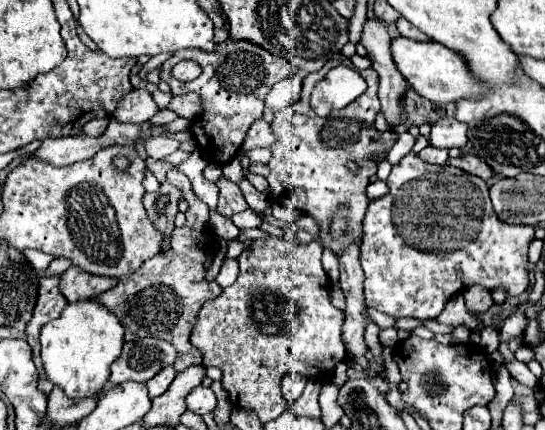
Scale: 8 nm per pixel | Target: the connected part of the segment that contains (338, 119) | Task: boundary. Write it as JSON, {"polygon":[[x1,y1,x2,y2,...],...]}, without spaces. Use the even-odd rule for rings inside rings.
{"polygon":[[366,68,360,70,362,78,368,84,368,90,350,106,344,110,330,114,326,118,320,118,308,98,310,98,310,86,318,76,308,76,304,80,304,90,298,102,294,102,288,110,288,116,284,124,276,126,276,142,272,144,272,158,268,162,270,166,270,198,296,208,304,214,310,214,318,226,320,226,320,240,322,245,330,248,337,257,354,241,361,241,363,237,363,220,366,206,368,206,368,196,366,196,366,186,370,184,370,176,376,174,376,154,380,150,390,150,390,146,398,140,390,136,390,132,380,134,374,128,374,116,380,112,380,100,376,98,376,70],[348,162,358,164,358,172,350,172,346,168],[346,204,350,208,349,224,346,227,347,237,340,239,328,236,328,226,330,218,336,206]]}

